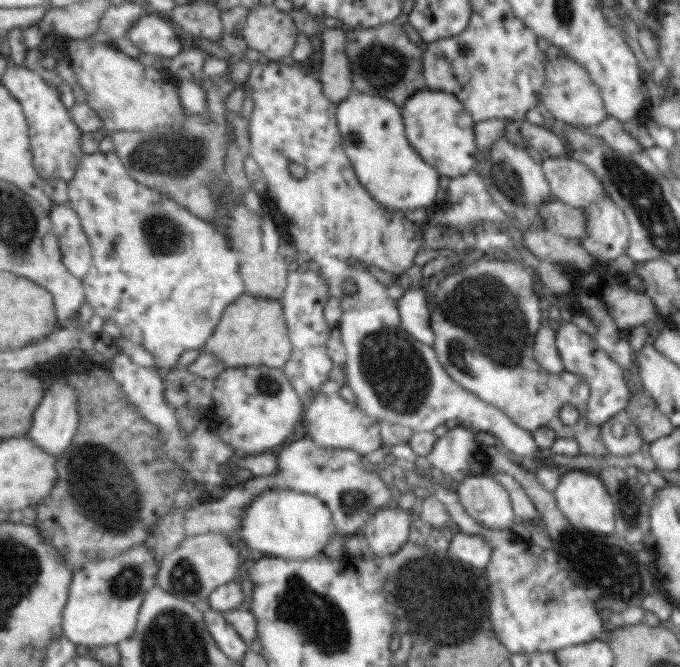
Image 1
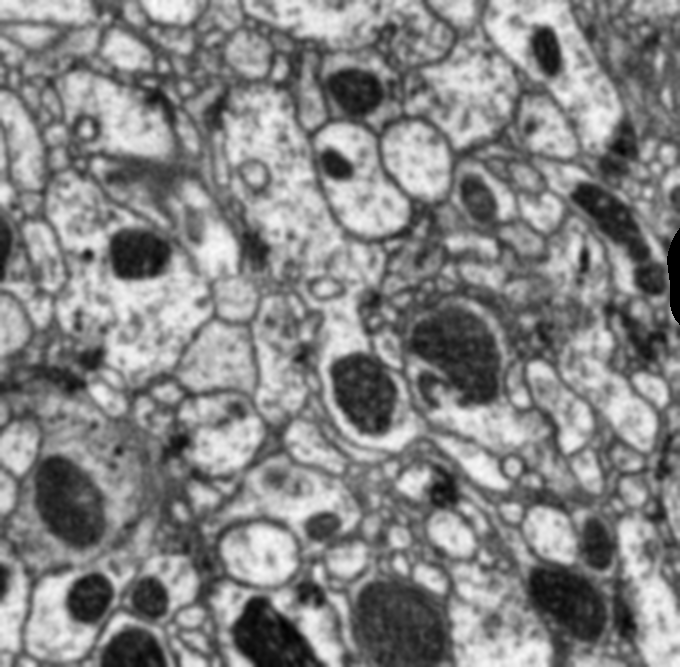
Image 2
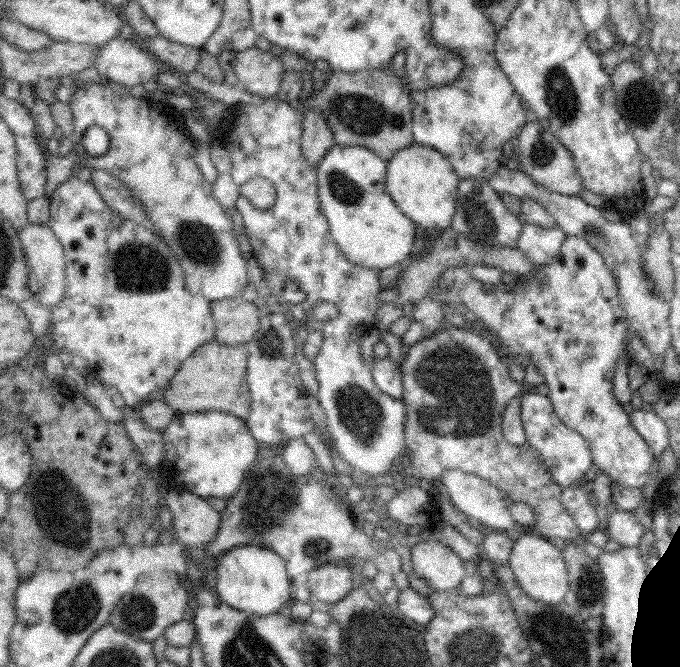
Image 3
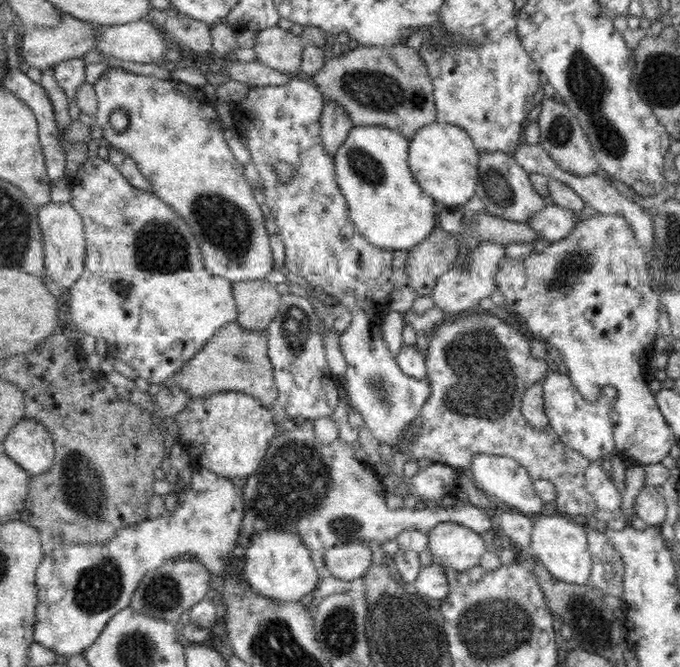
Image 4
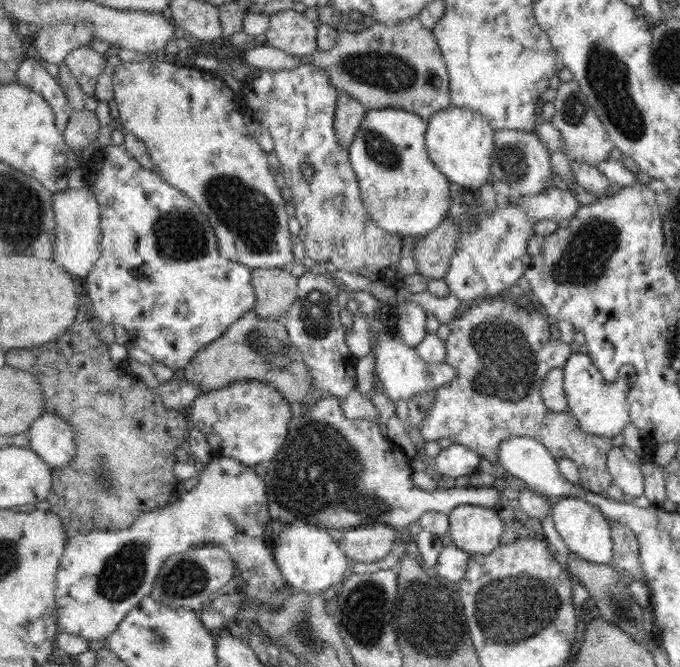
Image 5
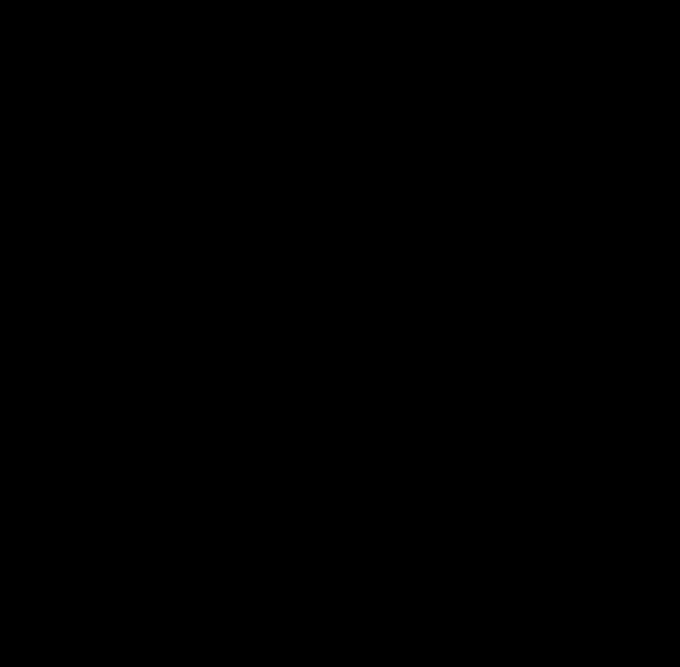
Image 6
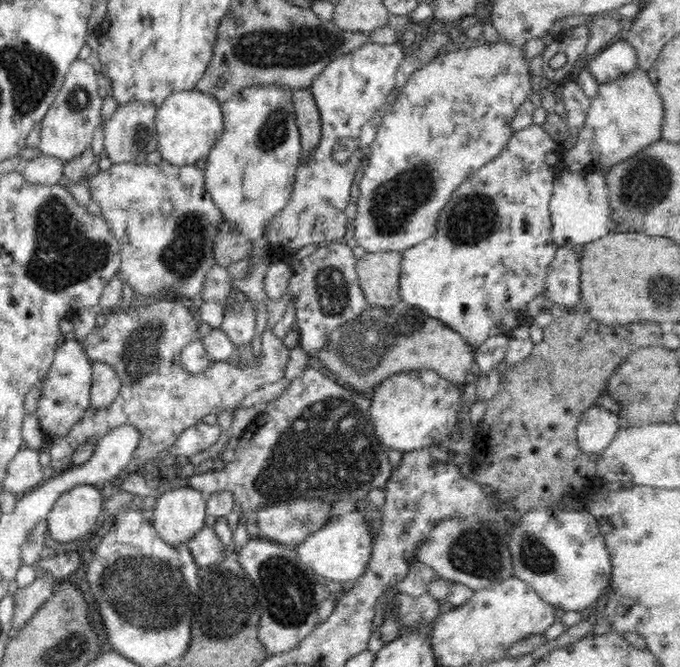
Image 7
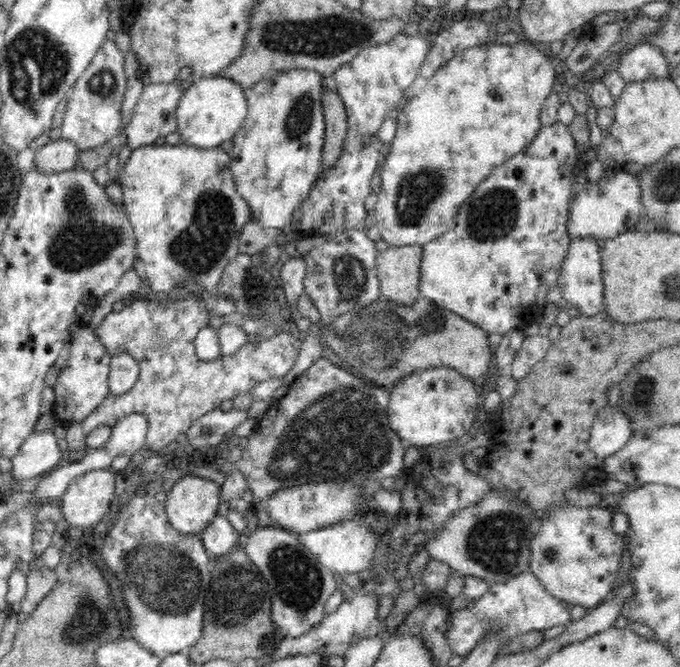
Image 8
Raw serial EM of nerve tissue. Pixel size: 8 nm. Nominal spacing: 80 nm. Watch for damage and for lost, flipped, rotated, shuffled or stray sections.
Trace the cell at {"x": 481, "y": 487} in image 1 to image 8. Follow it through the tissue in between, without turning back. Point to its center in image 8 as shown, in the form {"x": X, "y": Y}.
{"x": 189, "y": 504}

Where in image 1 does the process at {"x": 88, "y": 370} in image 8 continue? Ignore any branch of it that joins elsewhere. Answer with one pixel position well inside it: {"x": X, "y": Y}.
{"x": 610, "y": 395}

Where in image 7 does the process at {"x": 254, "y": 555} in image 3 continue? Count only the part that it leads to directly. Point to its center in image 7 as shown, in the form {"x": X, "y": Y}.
{"x": 338, "y": 552}

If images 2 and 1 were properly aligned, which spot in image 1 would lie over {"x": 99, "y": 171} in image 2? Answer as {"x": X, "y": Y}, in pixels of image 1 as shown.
{"x": 124, "y": 154}

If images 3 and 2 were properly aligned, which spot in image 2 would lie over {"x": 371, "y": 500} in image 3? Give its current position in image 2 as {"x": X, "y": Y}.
{"x": 380, "y": 476}

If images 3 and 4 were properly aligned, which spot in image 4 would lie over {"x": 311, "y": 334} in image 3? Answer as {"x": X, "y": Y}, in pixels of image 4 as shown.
{"x": 332, "y": 312}

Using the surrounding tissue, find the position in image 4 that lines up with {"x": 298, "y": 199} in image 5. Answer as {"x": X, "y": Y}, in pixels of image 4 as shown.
{"x": 282, "y": 216}

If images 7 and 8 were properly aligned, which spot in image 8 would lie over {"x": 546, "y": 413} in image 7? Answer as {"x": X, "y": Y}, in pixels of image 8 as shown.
{"x": 563, "y": 409}

